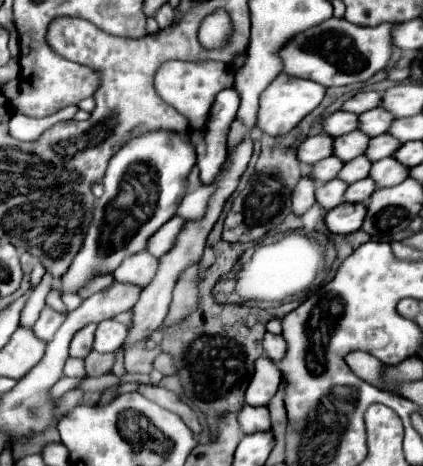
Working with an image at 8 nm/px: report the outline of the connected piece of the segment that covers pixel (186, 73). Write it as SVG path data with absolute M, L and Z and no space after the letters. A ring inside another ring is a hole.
M206 60L200 62L170 61L162 64L154 76L154 88L164 102L174 106L190 126L202 126L210 106L214 102L214 94L218 90L230 88L234 84L234 74L228 72L228 66L222 62Z

